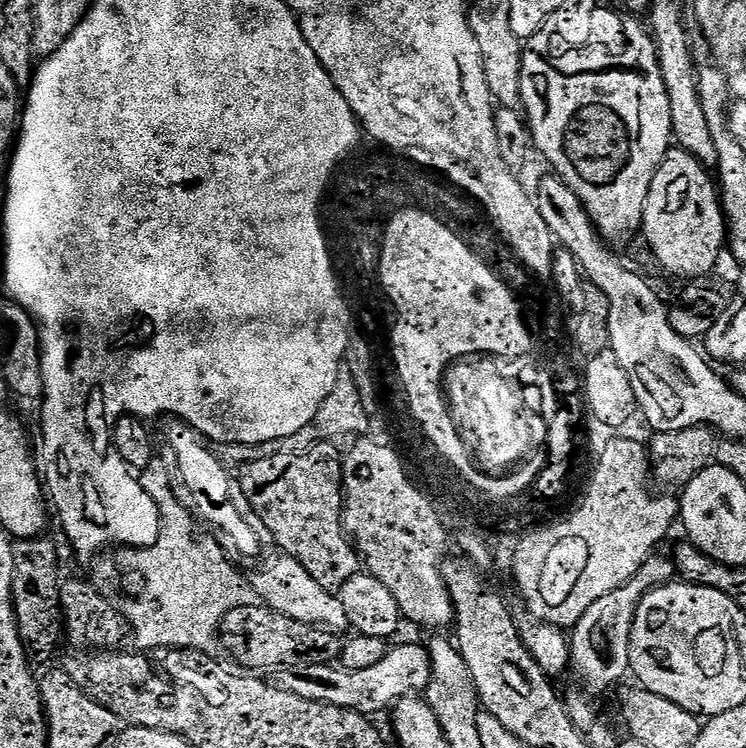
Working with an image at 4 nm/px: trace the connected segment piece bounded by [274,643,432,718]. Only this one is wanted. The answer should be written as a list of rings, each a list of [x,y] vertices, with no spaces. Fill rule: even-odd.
[[[395,644],[389,647],[387,654],[374,666],[368,667],[367,670],[346,670],[331,664],[303,664],[302,666],[290,666],[281,668],[275,673],[274,683],[277,688],[286,690],[290,694],[298,694],[298,698],[310,698],[310,702],[326,702],[330,706],[342,706],[346,710],[361,712],[363,716],[375,717],[375,712],[391,709],[397,701],[407,696],[424,694],[428,691],[430,682],[430,654],[427,647],[421,644]]]

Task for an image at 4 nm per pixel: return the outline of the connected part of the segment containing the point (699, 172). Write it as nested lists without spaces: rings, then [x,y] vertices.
[[[679,146],[670,148],[667,157],[650,182],[650,194],[646,194],[642,233],[652,256],[672,276],[708,276],[720,260],[720,247],[726,244],[726,221],[720,207],[718,184],[711,173],[689,152]]]

